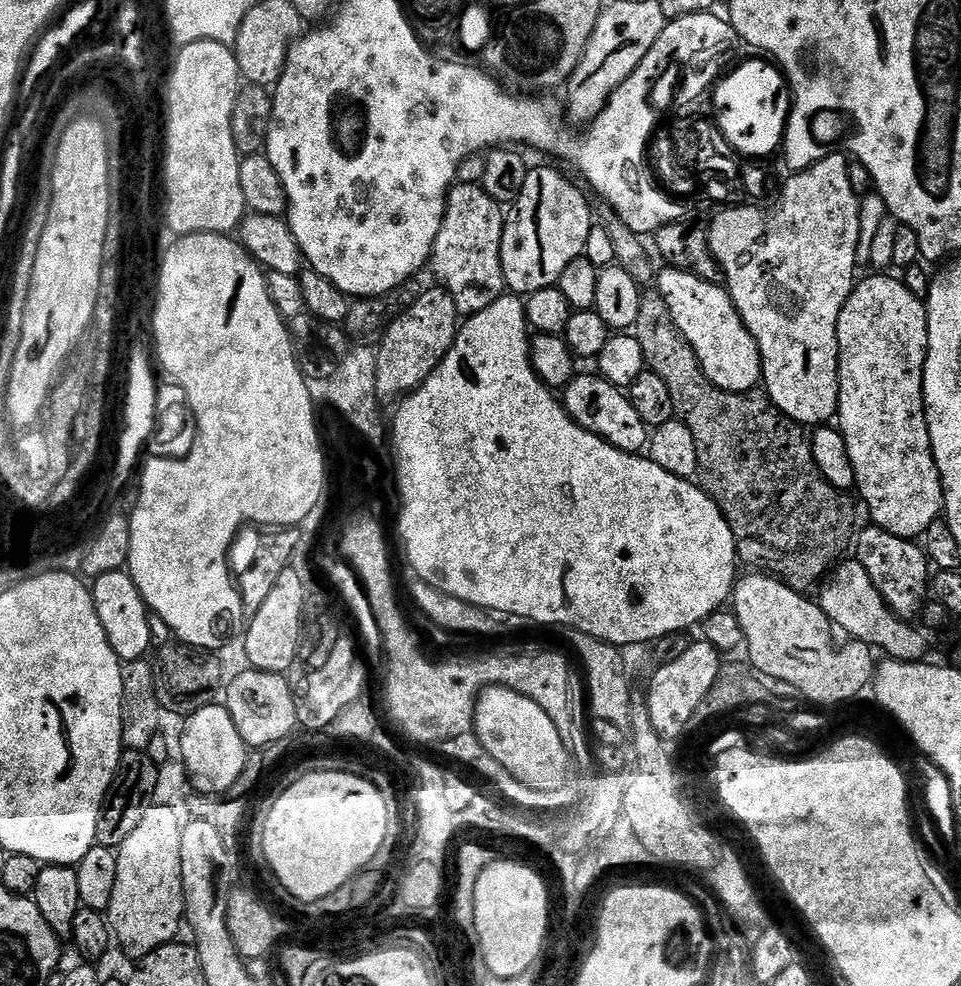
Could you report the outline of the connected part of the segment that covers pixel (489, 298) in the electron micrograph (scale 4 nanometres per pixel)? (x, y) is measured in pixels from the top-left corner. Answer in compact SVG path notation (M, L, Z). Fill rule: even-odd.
M457 182L448 189L448 205L442 218L442 230L438 230L438 238L434 238L430 272L436 275L435 283L454 298L454 306L461 317L467 318L486 310L499 296L505 295L504 271L502 270L502 238L506 223L506 212L501 204L479 183L463 184Z

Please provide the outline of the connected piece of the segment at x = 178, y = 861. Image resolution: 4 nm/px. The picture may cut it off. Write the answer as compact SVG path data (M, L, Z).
M167 802L153 803L146 816L136 827L134 834L122 842L116 852L118 862L118 878L114 882L114 898L110 898L110 906L106 919L111 927L117 945L124 947L128 956L143 958L158 950L163 944L173 943L180 932L180 923L186 920L184 907L184 887L182 886L182 830L184 824L180 820L181 813Z

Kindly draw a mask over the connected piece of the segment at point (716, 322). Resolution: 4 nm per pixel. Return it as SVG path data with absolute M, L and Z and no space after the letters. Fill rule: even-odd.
M664 266L661 269L655 277L655 287L662 294L678 330L688 339L688 347L694 350L704 376L710 378L710 382L714 382L714 386L718 386L722 391L744 393L755 389L762 380L760 351L756 345L756 339L742 322L727 287L706 282L692 272L683 272L680 268Z

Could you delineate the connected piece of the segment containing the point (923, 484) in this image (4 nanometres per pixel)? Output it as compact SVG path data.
M888 274L872 275L876 276L870 277L869 280L861 279L853 287L848 300L842 306L840 317L838 318L836 337L838 338L838 346L840 347L840 359L843 361L840 366L838 427L844 436L846 450L850 454L850 462L854 466L856 488L858 489L858 493L860 492L861 498L864 499L864 504L868 507L869 514L872 515L871 523L890 534L901 536L904 540L915 541L917 538L925 535L925 532L932 523L941 519L944 510L944 487L940 481L940 471L932 453L932 443L930 442L928 423L926 422L926 414L924 413L924 363L928 357L928 309L925 301L916 298L899 279L891 280Z

